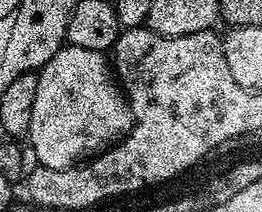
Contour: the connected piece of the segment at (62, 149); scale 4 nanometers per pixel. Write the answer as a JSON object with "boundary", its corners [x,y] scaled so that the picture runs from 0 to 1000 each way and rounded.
{"boundary":[[[252,203],[137,344],[137,467],[122,467],[122,580],[107,670],[130,698],[134,764],[202,797],[275,797],[347,731],[454,670],[511,590],[496,481],[439,349],[405,250],[332,241]]]}

